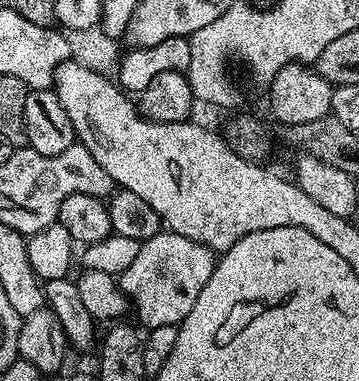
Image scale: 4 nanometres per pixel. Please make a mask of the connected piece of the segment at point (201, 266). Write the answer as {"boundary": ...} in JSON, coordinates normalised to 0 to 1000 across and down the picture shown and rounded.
{"boundary":[[[448,604],[426,625],[390,638],[382,680],[329,727],[326,743],[370,801],[370,819],[387,827],[401,864],[474,850],[496,856],[526,814],[538,814],[549,772],[571,761],[571,740],[582,740],[593,719],[602,680],[602,664],[560,635],[538,635],[538,625],[515,625],[474,604]]]}

